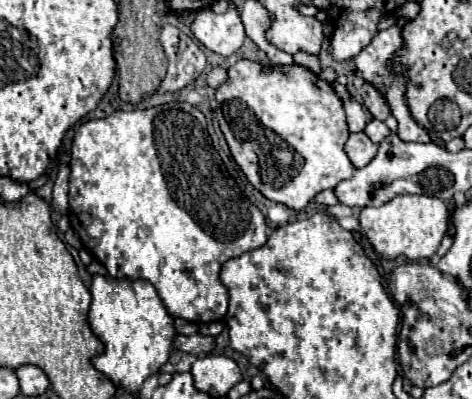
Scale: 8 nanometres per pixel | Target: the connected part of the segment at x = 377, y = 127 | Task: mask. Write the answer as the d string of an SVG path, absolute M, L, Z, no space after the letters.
M372 119L372 121L366 125L364 133L366 133L374 143L380 143L380 141L384 141L384 137L388 137L388 135L390 135L390 129L388 129L382 121Z

